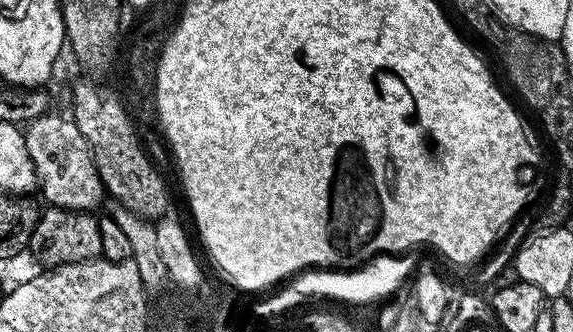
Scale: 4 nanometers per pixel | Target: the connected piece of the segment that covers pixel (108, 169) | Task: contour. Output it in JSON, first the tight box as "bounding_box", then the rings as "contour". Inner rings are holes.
{"bounding_box":[71,83,169,222],"contour":[[[100,83],[77,84],[73,88],[73,112],[71,118],[75,126],[79,126],[79,134],[89,143],[89,148],[93,152],[93,161],[97,166],[97,172],[101,175],[101,182],[105,186],[105,191],[110,197],[117,199],[116,203],[122,208],[127,208],[144,220],[157,222],[166,215],[169,208],[169,188],[165,185],[165,180],[161,177],[158,165],[152,156],[149,155],[146,145],[141,144],[137,137],[137,128],[133,125],[133,120],[129,117],[127,109],[121,105],[121,100],[113,92],[108,92],[105,88],[100,88]]]}

